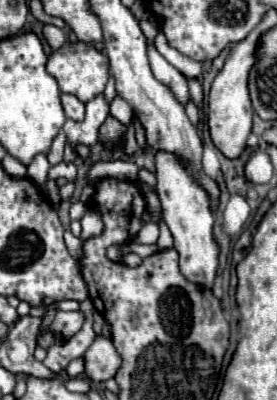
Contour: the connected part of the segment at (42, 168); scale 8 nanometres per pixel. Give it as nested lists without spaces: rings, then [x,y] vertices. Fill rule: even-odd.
[[[42,154],[42,156],[36,156],[36,158],[32,160],[32,164],[28,166],[28,178],[30,178],[36,186],[44,188],[44,186],[46,186],[46,180],[48,180],[48,168],[50,168],[50,164],[48,164],[46,156],[44,156],[44,154]]]

